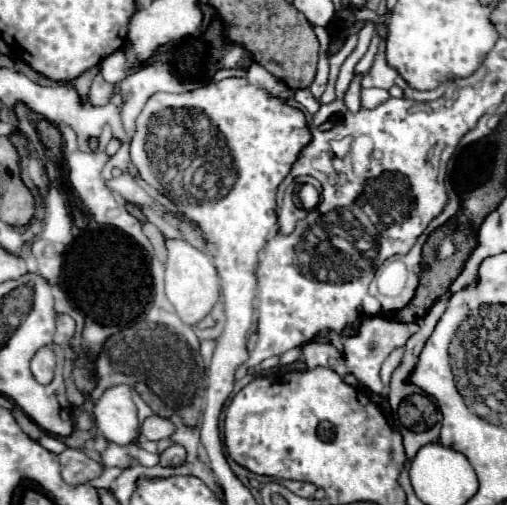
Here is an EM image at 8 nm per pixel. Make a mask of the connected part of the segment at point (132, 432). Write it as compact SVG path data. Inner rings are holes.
M117 384L107 388L95 402L95 424L101 436L119 446L127 446L139 436L137 406L131 398L131 388L127 384Z

